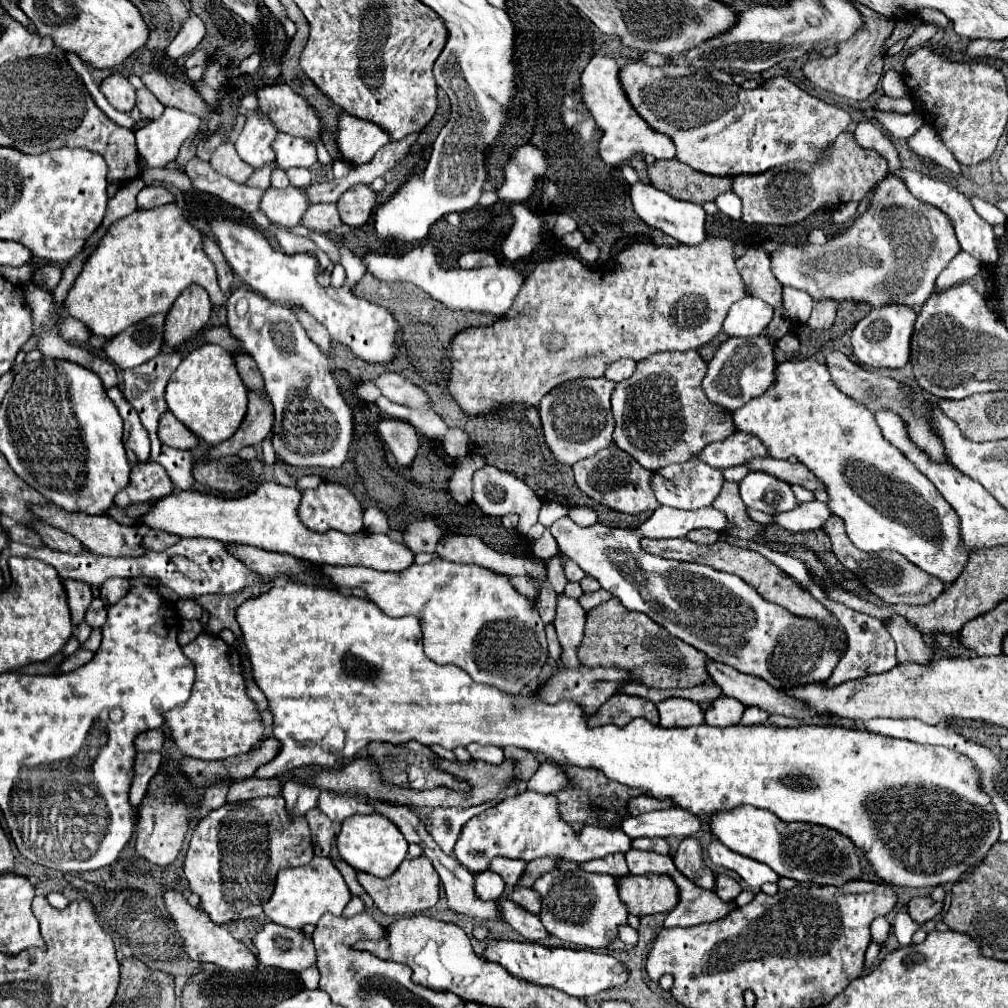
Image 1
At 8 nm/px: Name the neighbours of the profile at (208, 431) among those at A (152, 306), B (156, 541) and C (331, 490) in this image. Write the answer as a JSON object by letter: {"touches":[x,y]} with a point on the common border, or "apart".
{"A":"apart","B":"apart","C":"apart"}

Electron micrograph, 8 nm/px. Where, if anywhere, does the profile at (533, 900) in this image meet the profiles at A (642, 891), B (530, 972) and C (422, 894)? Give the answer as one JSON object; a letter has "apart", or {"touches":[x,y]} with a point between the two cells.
{"A":"apart","B":"apart","C":"apart"}

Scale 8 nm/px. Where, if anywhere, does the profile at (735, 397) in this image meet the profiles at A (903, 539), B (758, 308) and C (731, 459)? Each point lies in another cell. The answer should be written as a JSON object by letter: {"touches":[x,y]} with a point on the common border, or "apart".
{"A":{"touches":[759,394]},"B":{"touches":[746,336]},"C":"apart"}

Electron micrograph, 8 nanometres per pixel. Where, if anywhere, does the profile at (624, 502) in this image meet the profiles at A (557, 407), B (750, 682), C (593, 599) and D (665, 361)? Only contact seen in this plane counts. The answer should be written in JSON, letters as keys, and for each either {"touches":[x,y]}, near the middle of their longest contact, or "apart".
{"A":{"touches":[593,454]},"B":"apart","C":"apart","D":{"touches":[631,456]}}

